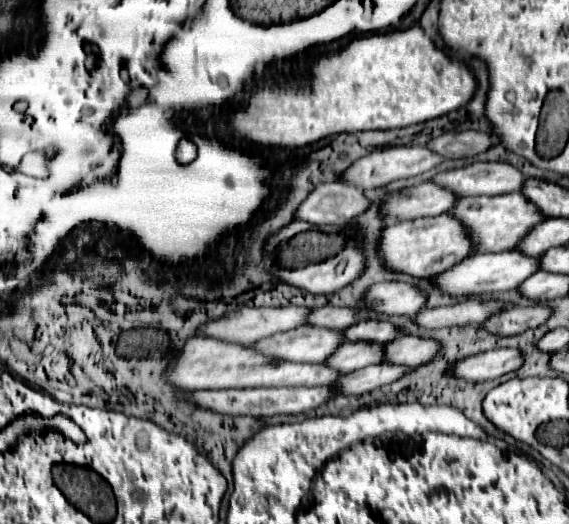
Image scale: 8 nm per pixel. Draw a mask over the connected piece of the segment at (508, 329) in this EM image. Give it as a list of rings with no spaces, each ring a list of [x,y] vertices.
[[[535,304],[535,306],[511,306],[509,310],[501,310],[497,318],[489,318],[485,326],[479,326],[481,330],[489,334],[503,334],[503,336],[513,336],[521,334],[527,328],[535,328],[543,324],[551,316],[551,310],[547,306]]]

